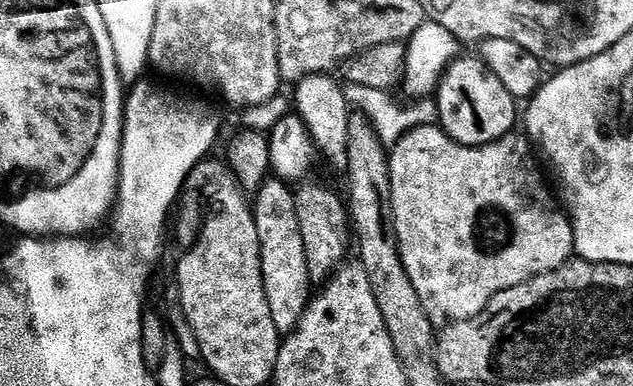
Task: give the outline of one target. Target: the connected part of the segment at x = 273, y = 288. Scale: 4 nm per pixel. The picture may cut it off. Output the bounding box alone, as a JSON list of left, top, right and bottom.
[252,179,312,335]

